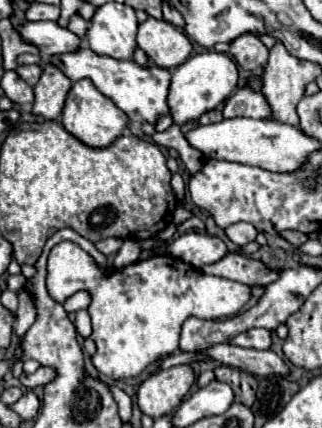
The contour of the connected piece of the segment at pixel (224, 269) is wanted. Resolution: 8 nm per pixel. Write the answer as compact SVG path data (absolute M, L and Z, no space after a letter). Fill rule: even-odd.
M229 253L221 261L201 267L201 271L231 279L231 281L239 281L239 283L245 283L251 287L253 285L269 285L279 275L277 271L267 271L261 261L247 259L247 257L237 255L237 253Z

